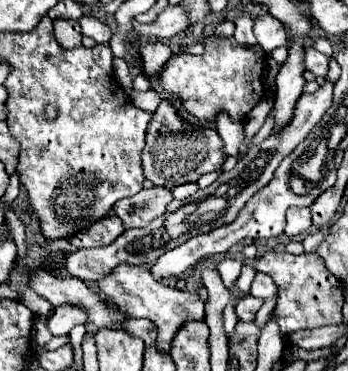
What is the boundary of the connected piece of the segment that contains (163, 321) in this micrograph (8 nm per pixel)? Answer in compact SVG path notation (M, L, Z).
M121 264L117 270L113 270L109 276L99 280L99 286L107 298L113 298L113 302L119 306L121 312L127 314L143 314L143 318L149 318L157 324L157 350L169 352L171 342L175 332L185 324L193 320L203 320L205 318L205 302L187 290L177 290L165 286L161 280L155 280L153 274L143 268L143 266L131 266L131 264Z

